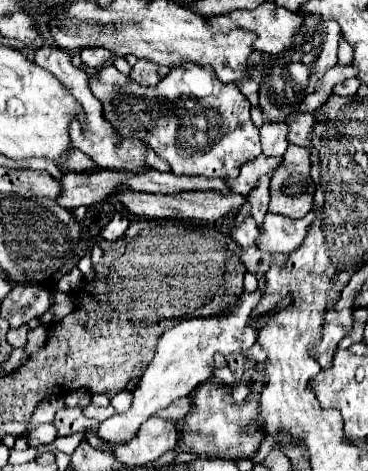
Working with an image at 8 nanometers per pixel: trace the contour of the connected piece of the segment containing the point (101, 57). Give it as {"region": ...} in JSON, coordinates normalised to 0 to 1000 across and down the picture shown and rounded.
{"region":[[[231,102],[220,110],[220,127],[242,144],[280,144],[296,132],[296,123],[302,123],[302,115],[291,106],[269,106],[269,102]]]}

